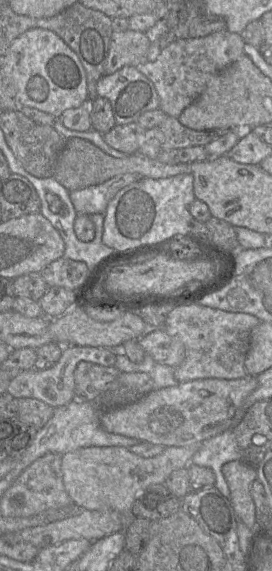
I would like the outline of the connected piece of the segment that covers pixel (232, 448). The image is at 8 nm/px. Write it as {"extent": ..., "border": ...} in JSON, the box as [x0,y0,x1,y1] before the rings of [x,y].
{"extent":[190,429,241,500],"border":[[[228,429],[215,437],[203,441],[198,446],[190,463],[211,469],[215,475],[214,487],[230,500],[231,493],[228,483],[222,474],[222,466],[225,463],[240,460],[241,454],[233,429]]]}

